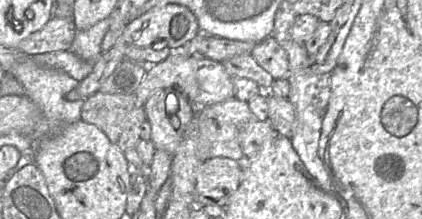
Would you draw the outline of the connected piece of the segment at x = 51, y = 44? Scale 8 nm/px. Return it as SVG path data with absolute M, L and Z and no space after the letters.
M53 16L41 30L22 40L16 51L27 56L69 51L76 33L77 29L72 18Z

